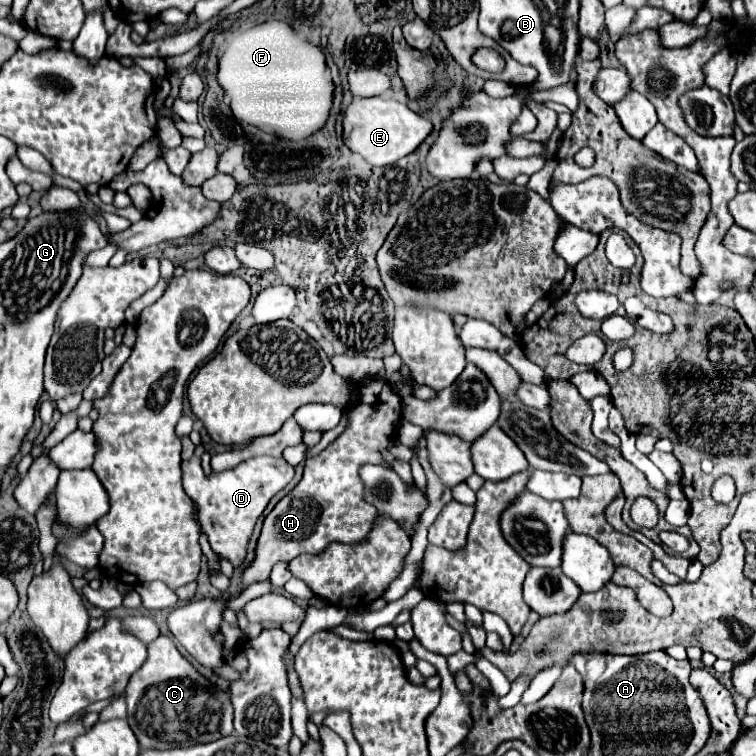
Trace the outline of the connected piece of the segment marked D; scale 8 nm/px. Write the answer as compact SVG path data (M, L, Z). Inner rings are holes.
M192 457L190 461L182 463L182 485L184 491L196 501L200 513L200 525L208 535L210 547L220 555L228 557L234 567L238 567L246 555L246 543L252 535L252 529L262 515L268 501L284 489L294 477L294 467L280 459L272 457L252 457L242 461L238 467L222 473L212 473L204 477L200 459Z

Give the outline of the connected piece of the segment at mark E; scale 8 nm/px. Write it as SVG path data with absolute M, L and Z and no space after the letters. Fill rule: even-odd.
M380 97L354 99L344 111L344 145L362 155L370 165L384 167L412 153L432 131L432 123L422 115L408 109L404 103Z

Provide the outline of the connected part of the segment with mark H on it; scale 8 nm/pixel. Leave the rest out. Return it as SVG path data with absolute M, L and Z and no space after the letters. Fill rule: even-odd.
M374 377L364 379L360 385L360 401L348 407L348 429L318 457L306 459L304 477L300 483L266 515L254 549L254 561L242 573L244 587L268 581L272 567L280 561L288 563L304 553L320 553L332 541L362 541L368 535L372 523L378 519L378 511L370 503L362 501L364 489L358 477L358 469L364 463L386 463L380 457L380 451L386 449L386 443L402 417L402 399L388 383Z

